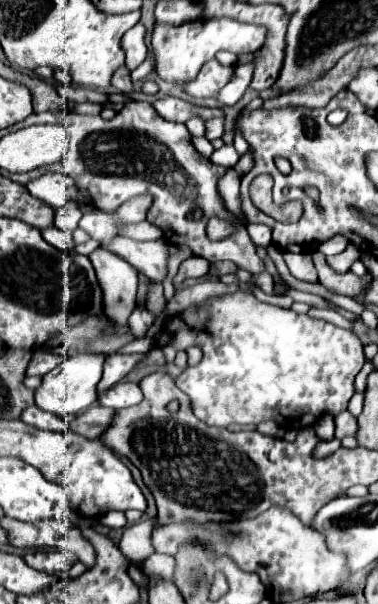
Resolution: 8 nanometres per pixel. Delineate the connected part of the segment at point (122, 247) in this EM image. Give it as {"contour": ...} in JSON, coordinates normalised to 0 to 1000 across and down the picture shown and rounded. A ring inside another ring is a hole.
{"contour":[[[307,392],[296,402],[280,406],[280,412],[333,429],[397,465],[434,469],[444,455],[444,406],[434,396],[349,399],[339,392]]]}

